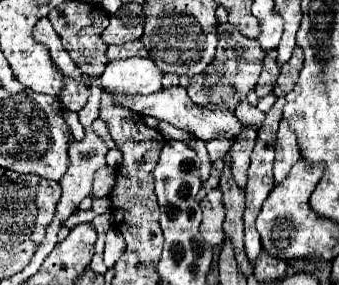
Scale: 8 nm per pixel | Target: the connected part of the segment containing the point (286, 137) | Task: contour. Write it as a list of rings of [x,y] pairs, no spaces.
[[[281,119],[279,133],[277,133],[277,147],[275,147],[275,183],[281,183],[281,179],[287,177],[291,167],[301,157],[297,147],[297,137],[293,135],[293,129],[289,127],[287,119]]]

